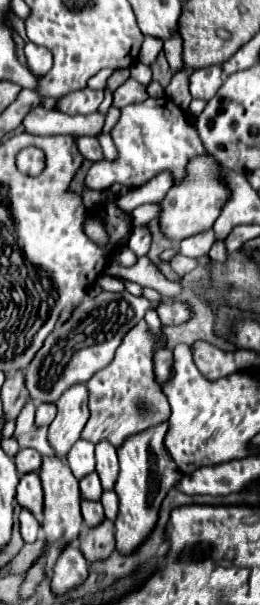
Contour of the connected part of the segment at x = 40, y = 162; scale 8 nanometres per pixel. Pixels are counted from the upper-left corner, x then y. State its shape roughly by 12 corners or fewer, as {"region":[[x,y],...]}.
{"region":[[24,148],[16,156],[22,174],[38,176],[44,170],[44,154]]}

